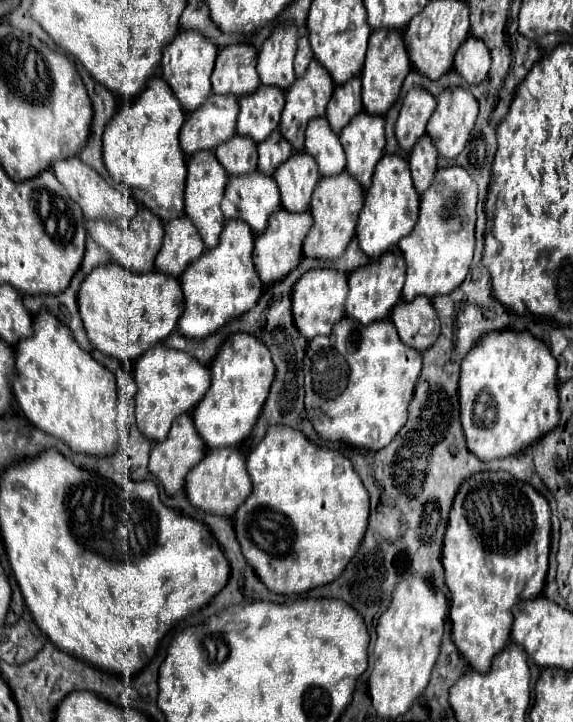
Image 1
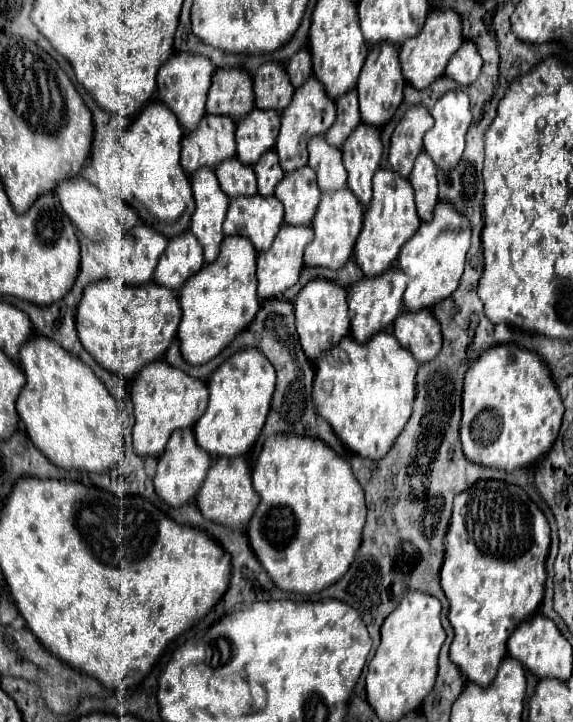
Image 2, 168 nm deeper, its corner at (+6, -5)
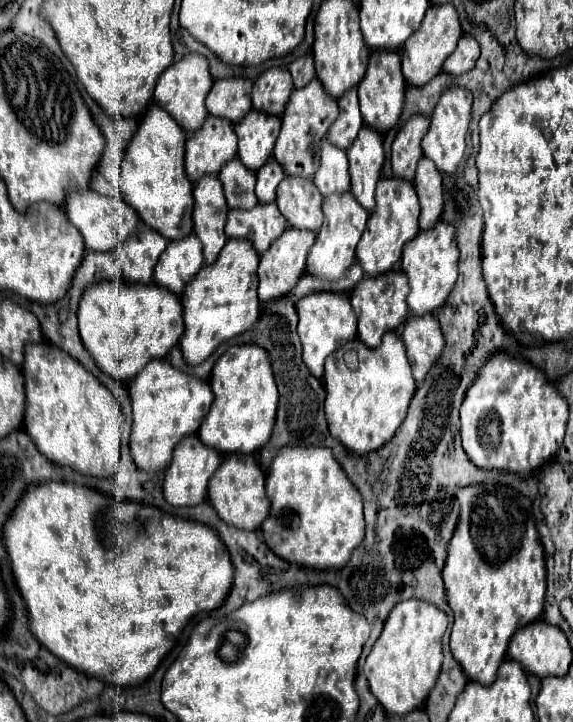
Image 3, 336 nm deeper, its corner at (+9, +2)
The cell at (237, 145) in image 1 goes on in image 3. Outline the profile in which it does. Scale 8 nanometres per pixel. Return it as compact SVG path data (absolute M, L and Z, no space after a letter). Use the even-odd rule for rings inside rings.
M234 157L234 163L226 163L222 171L218 173L218 179L222 181L224 195L230 209L250 209L258 203L254 193L254 179L256 171L250 171L240 163L240 159Z

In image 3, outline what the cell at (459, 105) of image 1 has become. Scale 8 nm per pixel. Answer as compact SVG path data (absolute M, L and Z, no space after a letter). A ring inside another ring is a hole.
M450 87L442 93L442 97L430 117L432 125L422 139L422 151L428 159L432 159L436 163L440 173L452 175L464 157L466 133L468 133L468 123L470 123L470 109L472 109L472 93L462 87Z

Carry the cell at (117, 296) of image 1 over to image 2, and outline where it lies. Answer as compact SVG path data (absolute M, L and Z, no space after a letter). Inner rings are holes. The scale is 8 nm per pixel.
M105 278L89 284L77 306L77 334L85 350L107 370L113 370L121 378L133 378L145 364L159 360L171 342L177 338L177 326L181 322L181 306L177 292L157 286L155 282L145 286L127 286L121 280Z

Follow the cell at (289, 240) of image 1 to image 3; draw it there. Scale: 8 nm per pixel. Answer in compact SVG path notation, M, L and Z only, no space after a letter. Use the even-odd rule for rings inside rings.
M288 227L282 233L282 239L278 239L278 243L274 243L274 247L270 247L270 251L260 255L260 267L258 267L258 297L260 301L272 301L272 299L280 299L282 295L290 293L290 289L296 285L298 277L302 275L304 267L306 267L306 255L310 251L310 247L316 241L316 233L308 231L308 229L292 229Z

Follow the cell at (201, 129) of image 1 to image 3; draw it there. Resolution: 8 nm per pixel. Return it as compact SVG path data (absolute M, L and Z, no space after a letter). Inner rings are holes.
M208 115L204 125L186 141L186 175L196 183L204 175L216 175L236 157L236 133L228 119Z

